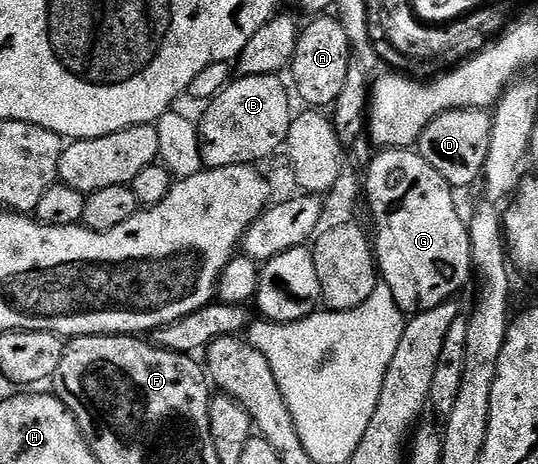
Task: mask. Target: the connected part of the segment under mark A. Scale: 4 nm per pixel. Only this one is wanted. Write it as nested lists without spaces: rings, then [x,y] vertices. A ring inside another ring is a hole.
[[[316,16],[309,22],[312,23],[301,29],[298,44],[294,48],[290,67],[293,82],[291,85],[294,87],[295,97],[297,99],[300,97],[305,102],[303,104],[305,107],[331,108],[342,93],[346,72],[353,57],[352,46],[337,17]],[[294,85],[296,85],[296,90]]]

